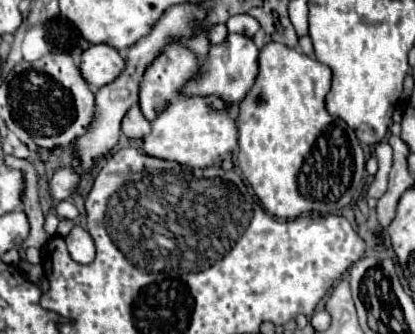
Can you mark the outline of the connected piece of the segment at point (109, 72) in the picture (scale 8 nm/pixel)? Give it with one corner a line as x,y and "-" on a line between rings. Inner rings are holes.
95,44
83,52
79,66
89,86
97,90
111,84
123,72
125,58
117,48
109,44

